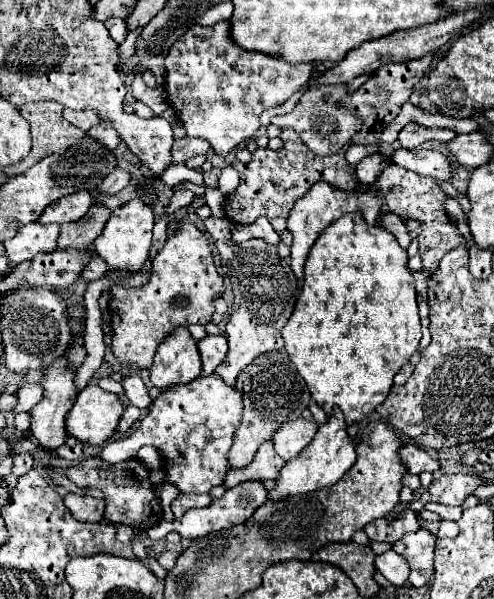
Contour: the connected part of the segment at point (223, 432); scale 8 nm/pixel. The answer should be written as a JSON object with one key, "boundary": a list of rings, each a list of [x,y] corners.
{"boundary":[[[201,375],[191,385],[171,385],[153,399],[139,431],[131,437],[109,441],[103,447],[103,461],[125,461],[135,457],[143,445],[153,445],[165,459],[167,481],[175,483],[181,493],[209,493],[223,483],[229,471],[227,451],[239,427],[241,409],[241,391],[225,385],[219,375]]]}

